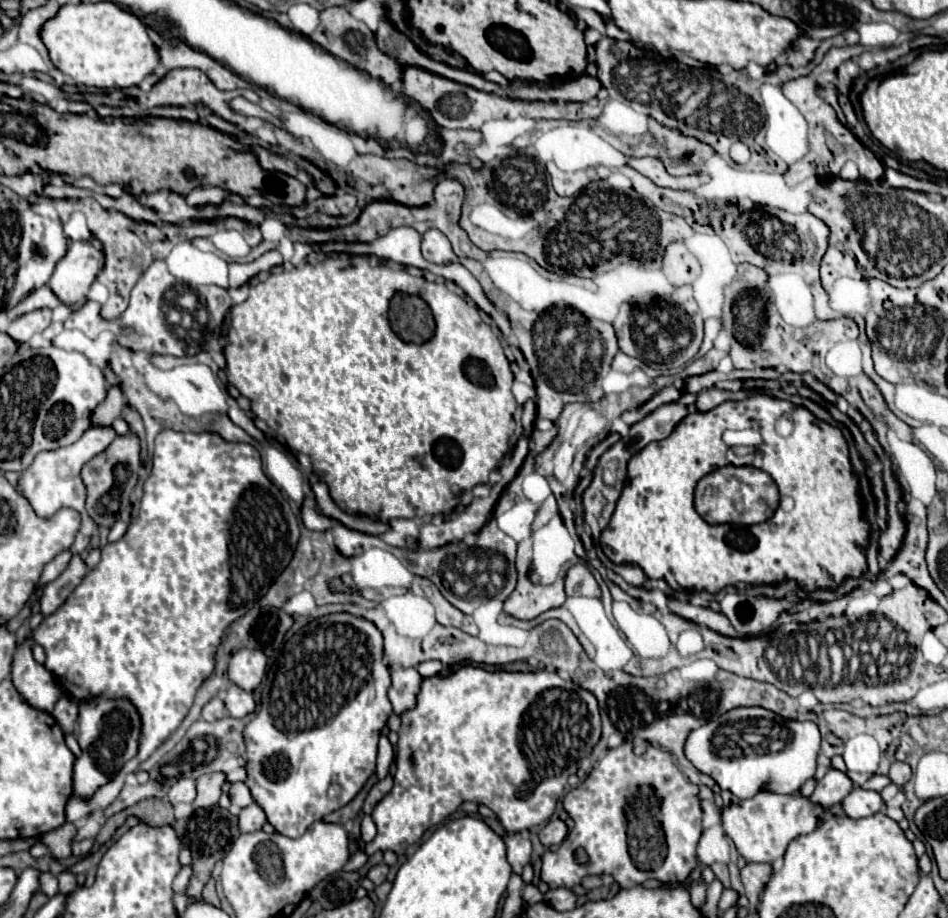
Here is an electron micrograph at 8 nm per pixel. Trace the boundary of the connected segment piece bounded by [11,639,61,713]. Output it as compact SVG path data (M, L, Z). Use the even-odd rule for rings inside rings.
M29 639L29 641L25 641L25 645L17 647L17 651L13 655L11 679L13 679L13 685L17 687L17 691L23 695L23 699L29 705L51 713L55 701L61 695L61 685L51 671L47 671L43 665L39 665L33 659L31 647L33 647L33 639Z

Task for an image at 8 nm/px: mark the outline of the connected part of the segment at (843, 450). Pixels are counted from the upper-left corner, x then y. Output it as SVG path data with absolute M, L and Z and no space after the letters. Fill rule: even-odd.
M753 395L743 401L727 401L707 413L691 413L667 439L649 443L629 461L629 479L617 501L609 527L605 527L601 535L601 547L613 563L635 563L649 579L665 579L671 587L679 585L681 589L693 593L717 593L727 585L737 583L775 585L789 579L797 581L799 589L805 593L813 593L815 589L837 589L845 579L861 577L867 571L865 549L869 545L869 523L861 509L859 477L855 475L849 461L849 449L843 433L817 419L805 407L797 407L789 401L767 395ZM783 413L789 413L795 423L795 429L789 437L781 437L775 431L775 421L779 421ZM737 427L753 427L761 433L763 443L755 453L753 467L759 467L773 477L781 499L775 515L769 521L751 527L731 525L731 529L721 529L705 523L699 517L693 507L693 491L701 477L727 465L725 443L721 441L721 435L725 429Z

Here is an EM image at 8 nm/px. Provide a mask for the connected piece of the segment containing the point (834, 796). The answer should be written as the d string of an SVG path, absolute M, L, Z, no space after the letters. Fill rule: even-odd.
M829 769L827 775L817 783L809 801L823 809L831 809L831 807L839 805L851 789L853 789L853 781L845 773Z

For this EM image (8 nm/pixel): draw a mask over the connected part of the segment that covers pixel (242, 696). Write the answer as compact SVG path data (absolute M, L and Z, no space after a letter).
M231 685L225 693L225 707L231 717L245 717L255 709L255 701L249 693L239 689L237 685Z

